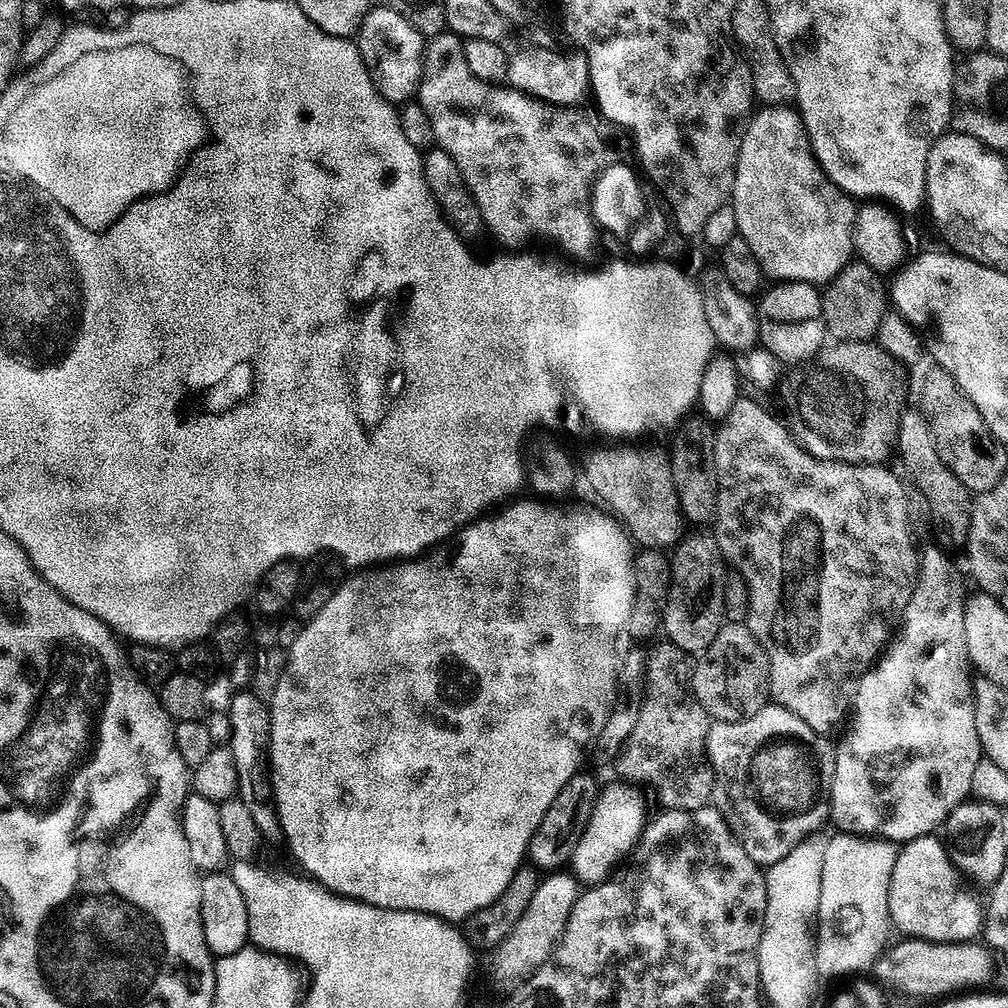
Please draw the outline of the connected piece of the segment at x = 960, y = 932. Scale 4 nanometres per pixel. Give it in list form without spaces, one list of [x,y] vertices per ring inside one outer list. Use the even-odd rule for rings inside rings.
[[[919,836],[897,851],[894,874],[890,874],[888,915],[895,931],[897,928],[908,938],[943,944],[975,941],[984,927],[985,905],[967,888],[965,877],[952,861],[949,845],[938,837]]]

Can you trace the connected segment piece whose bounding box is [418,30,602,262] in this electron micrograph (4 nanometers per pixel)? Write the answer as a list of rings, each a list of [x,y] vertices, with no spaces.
[[[447,30],[439,32],[431,37],[424,46],[424,65],[422,66],[422,78],[420,79],[420,90],[418,102],[422,110],[426,110],[426,118],[430,118],[430,130],[434,130],[434,141],[450,158],[454,160],[458,170],[462,172],[462,178],[474,198],[474,202],[480,211],[480,218],[485,229],[488,228],[512,250],[519,249],[527,240],[532,240],[535,236],[541,236],[544,240],[553,240],[562,251],[568,256],[573,256],[576,262],[584,262],[592,251],[598,248],[597,233],[598,227],[595,218],[592,217],[592,210],[589,204],[592,195],[592,185],[602,169],[602,161],[599,158],[588,160],[588,138],[594,140],[594,134],[598,131],[597,125],[592,125],[586,117],[572,106],[561,106],[559,104],[547,104],[533,96],[527,96],[525,92],[518,91],[517,88],[509,88],[504,84],[491,84],[482,82],[482,78],[474,78],[470,74],[470,66],[466,66],[464,61],[464,46],[461,37],[455,32]]]

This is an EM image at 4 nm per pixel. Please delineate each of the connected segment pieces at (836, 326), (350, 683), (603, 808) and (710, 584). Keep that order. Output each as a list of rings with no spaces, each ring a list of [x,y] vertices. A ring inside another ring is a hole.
[[[856,258],[849,262],[822,292],[824,302],[824,326],[832,340],[871,341],[876,327],[886,311],[886,292],[880,289],[881,277],[869,264]]]
[[[540,498],[532,500],[513,499],[505,503],[499,510],[489,511],[481,515],[480,519],[465,524],[457,531],[451,540],[427,554],[413,558],[407,562],[392,562],[387,566],[373,566],[363,570],[356,570],[347,578],[341,580],[338,590],[318,610],[318,614],[307,617],[303,621],[298,638],[294,646],[286,652],[288,661],[272,688],[272,700],[268,704],[270,718],[270,734],[268,735],[268,766],[272,781],[272,803],[276,806],[280,835],[283,843],[288,843],[288,852],[296,859],[295,867],[305,877],[316,881],[322,888],[334,892],[338,896],[349,900],[361,900],[363,904],[373,904],[379,908],[390,910],[410,910],[411,912],[425,912],[449,922],[464,922],[478,910],[493,904],[510,886],[514,874],[525,863],[528,855],[528,843],[534,838],[534,830],[542,822],[542,814],[550,810],[550,802],[558,798],[558,790],[570,782],[570,778],[581,771],[584,755],[589,755],[595,745],[598,734],[602,734],[602,726],[606,726],[606,718],[610,718],[610,710],[618,699],[618,681],[620,678],[620,639],[625,639],[630,610],[634,602],[636,587],[634,586],[634,570],[632,569],[633,545],[623,527],[607,511],[599,512],[596,508],[551,508],[551,503]]]
[[[631,782],[615,783],[608,784],[605,788],[603,785],[599,789],[590,822],[578,846],[574,846],[570,870],[584,886],[601,884],[617,871],[626,854],[631,853],[633,846],[640,841],[644,826],[650,819],[650,811],[648,812],[647,806],[644,805],[644,796],[640,793],[643,791]]]
[[[715,535],[688,536],[675,545],[671,553],[672,581],[668,587],[668,598],[664,601],[662,613],[662,632],[665,632],[667,643],[678,646],[689,654],[699,654],[706,651],[710,642],[718,634],[718,630],[726,623],[724,618],[724,578],[726,575],[726,561],[720,554],[720,548],[716,544]]]

